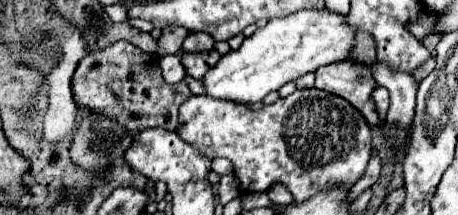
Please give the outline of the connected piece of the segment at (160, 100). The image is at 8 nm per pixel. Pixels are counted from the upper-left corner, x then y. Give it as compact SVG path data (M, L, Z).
M126 40L82 58L72 76L72 92L84 108L120 122L120 126L130 134L152 126L174 130L180 104L192 96L186 82L172 86L164 82L156 54L146 54Z

